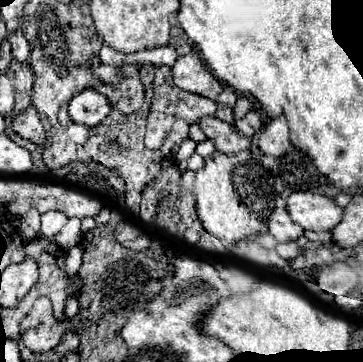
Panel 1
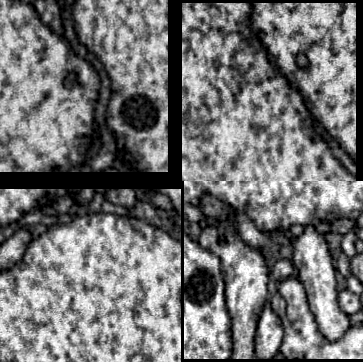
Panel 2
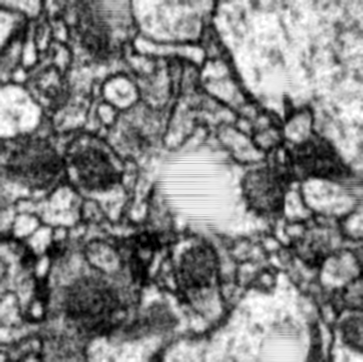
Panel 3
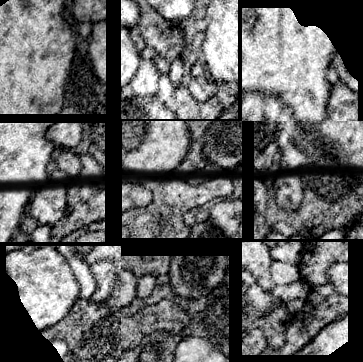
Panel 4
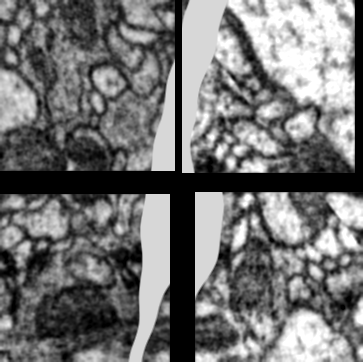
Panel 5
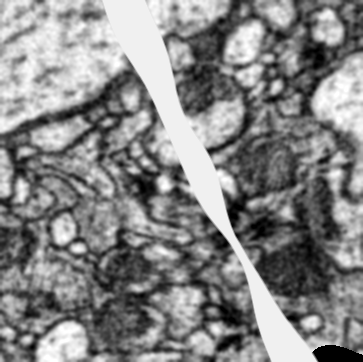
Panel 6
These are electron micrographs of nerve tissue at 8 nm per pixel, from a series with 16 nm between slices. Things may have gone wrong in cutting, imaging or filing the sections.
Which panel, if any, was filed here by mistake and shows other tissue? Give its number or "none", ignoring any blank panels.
2

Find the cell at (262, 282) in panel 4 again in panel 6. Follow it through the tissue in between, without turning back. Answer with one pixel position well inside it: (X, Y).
(179, 301)

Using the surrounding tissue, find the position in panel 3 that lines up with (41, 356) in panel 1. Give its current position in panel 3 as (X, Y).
(2, 348)

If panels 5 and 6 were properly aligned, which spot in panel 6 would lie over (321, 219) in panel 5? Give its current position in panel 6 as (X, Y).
(225, 80)

